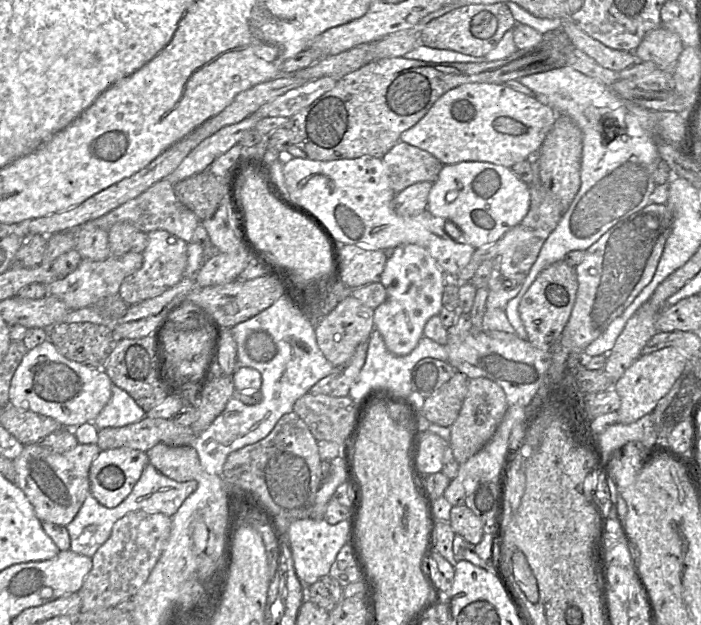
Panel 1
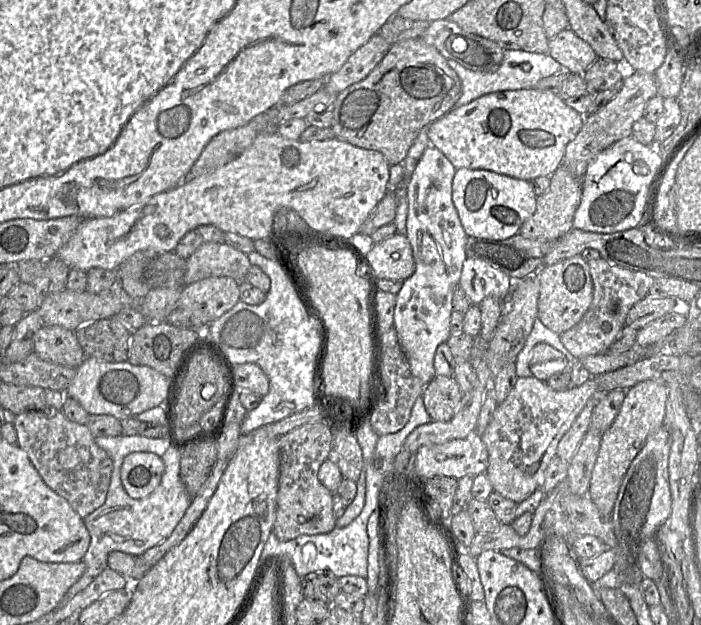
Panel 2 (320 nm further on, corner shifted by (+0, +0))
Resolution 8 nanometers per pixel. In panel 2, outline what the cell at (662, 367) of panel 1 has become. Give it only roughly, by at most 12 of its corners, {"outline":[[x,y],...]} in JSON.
{"outline":[[626,390],[602,435],[588,495],[610,518],[631,463],[663,426],[668,390]]}

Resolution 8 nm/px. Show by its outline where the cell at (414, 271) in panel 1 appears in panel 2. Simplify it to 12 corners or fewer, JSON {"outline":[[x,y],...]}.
{"outline":[[429,145],[408,183],[415,271],[394,324],[430,383],[450,338],[467,234],[456,168]]}

